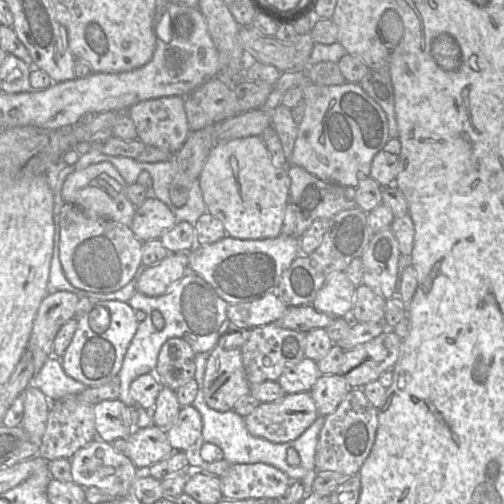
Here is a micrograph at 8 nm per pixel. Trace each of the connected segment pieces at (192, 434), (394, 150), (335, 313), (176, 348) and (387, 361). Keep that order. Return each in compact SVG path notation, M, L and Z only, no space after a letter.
M192 405L181 407L177 420L166 429L171 447L175 451L185 451L202 438L202 417Z
M390 138L383 149L378 152L371 163L370 177L382 187L391 185L399 171L401 142Z
M335 271L329 274L311 305L317 311L335 318L349 318L355 292L356 287L345 272Z
M182 338L167 340L158 355L154 374L162 386L176 390L194 379L196 353Z
M386 329L374 339L346 350L337 375L342 376L351 388L363 388L394 367L401 344L402 339Z

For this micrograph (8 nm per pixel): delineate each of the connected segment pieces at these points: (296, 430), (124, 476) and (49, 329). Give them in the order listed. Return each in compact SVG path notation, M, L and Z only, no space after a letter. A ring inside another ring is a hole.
M300 392L260 403L244 417L244 422L251 435L274 443L285 443L302 435L317 417L310 392Z
M98 438L76 451L69 460L73 482L83 488L95 486L104 489L119 499L130 495L131 484L136 476L141 474L150 476L148 468L138 469L125 454L118 452L110 443Z
M68 291L48 293L33 322L27 349L32 353L34 375L53 356L53 342L60 328L75 317L80 298Z

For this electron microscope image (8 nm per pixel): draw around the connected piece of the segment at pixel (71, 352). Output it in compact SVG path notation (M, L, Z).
M110 300L99 301L77 318L77 329L70 345L60 358L65 373L71 378L96 387L109 382L117 376L136 333L139 322L136 311L126 302Z

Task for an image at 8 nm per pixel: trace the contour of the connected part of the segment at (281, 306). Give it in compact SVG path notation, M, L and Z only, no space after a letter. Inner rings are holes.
M271 293L249 303L229 304L227 317L240 328L256 328L279 320L287 307L277 294Z

